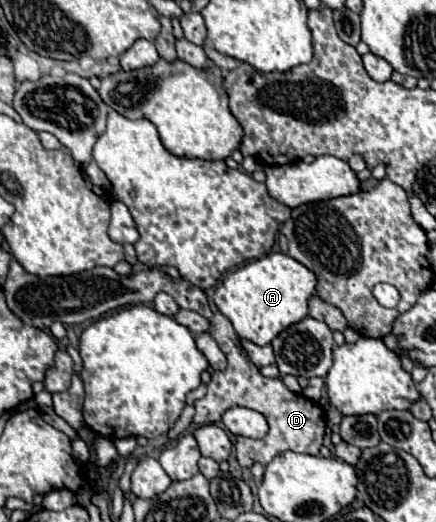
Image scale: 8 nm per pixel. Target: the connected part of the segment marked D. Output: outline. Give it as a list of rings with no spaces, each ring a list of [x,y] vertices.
[[[209,319],[213,329],[211,337],[219,343],[221,351],[227,355],[227,369],[225,371],[215,371],[211,377],[211,383],[207,385],[207,395],[199,401],[195,401],[195,425],[205,425],[205,423],[219,423],[221,413],[229,407],[247,407],[255,409],[261,415],[265,415],[269,423],[269,433],[257,441],[257,453],[239,453],[237,461],[241,467],[251,469],[253,463],[267,465],[275,455],[283,451],[295,451],[295,453],[309,453],[309,455],[319,455],[319,449],[323,445],[323,435],[327,427],[327,417],[325,411],[311,399],[297,395],[289,391],[279,379],[269,379],[259,373],[259,369],[249,361],[245,355],[243,347],[239,345],[239,339],[235,335],[235,329],[229,321],[217,321]]]

